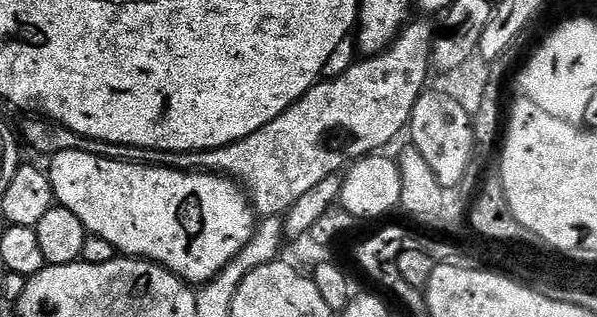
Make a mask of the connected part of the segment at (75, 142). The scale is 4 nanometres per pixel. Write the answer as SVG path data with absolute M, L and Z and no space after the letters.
M419 18L423 19L417 20L416 23L408 22L399 38L386 51L379 55L360 58L360 63L353 64L348 71L341 72L336 79L324 78L314 87L310 87L289 109L285 109L285 113L273 117L269 125L257 129L257 133L249 133L249 137L241 141L224 147L208 151L158 151L120 143L106 143L100 139L90 139L73 133L65 125L42 117L23 117L19 127L17 126L17 135L26 146L28 143L37 154L44 157L50 157L62 151L76 151L93 153L93 157L105 157L105 161L121 161L125 165L145 165L146 167L164 167L174 171L201 171L213 175L225 175L229 179L234 179L247 192L256 216L282 216L304 193L309 193L313 185L321 185L325 177L339 175L348 165L372 153L382 152L386 143L393 142L399 134L403 135L408 130L413 107L419 95L428 86L427 71L432 70L431 50L437 34L436 24L433 25L427 20L430 18Z

